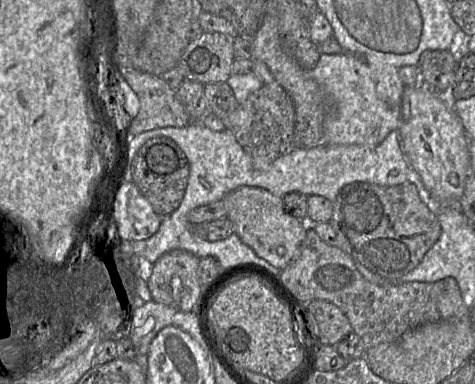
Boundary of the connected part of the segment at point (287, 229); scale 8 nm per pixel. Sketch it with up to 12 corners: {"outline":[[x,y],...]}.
{"outline":[[252,186],[224,196],[233,233],[283,270],[307,224]]}

